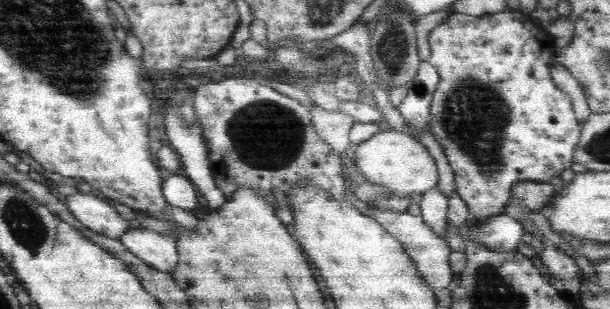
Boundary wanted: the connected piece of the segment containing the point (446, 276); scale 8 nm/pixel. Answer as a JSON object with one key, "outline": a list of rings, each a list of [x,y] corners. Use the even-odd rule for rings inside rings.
{"outline":[[[370,210],[370,215],[373,215],[394,238],[397,238],[407,250],[407,253],[415,259],[416,264],[420,270],[423,270],[424,277],[428,279],[428,285],[432,288],[441,289],[446,288],[452,284],[453,278],[456,275],[452,268],[450,257],[452,250],[448,241],[432,230],[424,221],[421,215],[410,214],[407,211],[400,213],[380,213],[380,211]]]}

